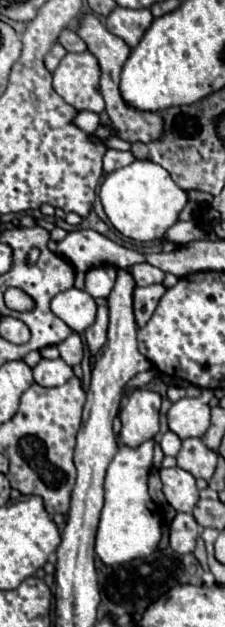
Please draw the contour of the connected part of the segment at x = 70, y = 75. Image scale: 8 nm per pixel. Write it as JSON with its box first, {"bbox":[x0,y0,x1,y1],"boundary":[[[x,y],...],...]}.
{"bbox":[54,52,104,112],"boundary":[[[68,52],[54,72],[56,94],[74,106],[76,110],[104,112],[104,100],[100,94],[100,68],[90,52]]]}

